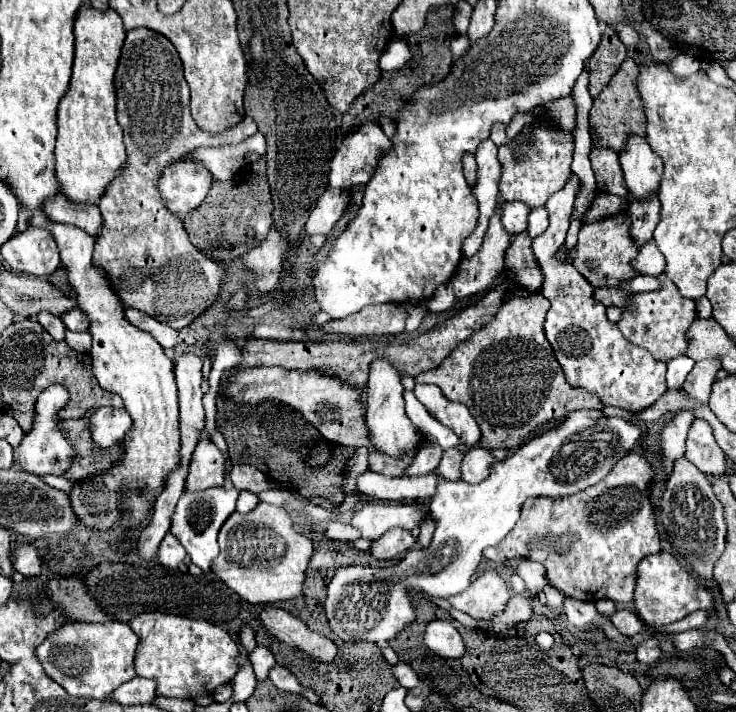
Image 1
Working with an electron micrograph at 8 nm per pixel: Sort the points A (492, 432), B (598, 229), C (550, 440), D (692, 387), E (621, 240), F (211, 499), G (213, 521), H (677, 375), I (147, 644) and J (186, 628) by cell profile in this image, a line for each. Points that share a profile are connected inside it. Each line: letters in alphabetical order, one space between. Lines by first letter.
A
B E
C
D
F G
H
I J

